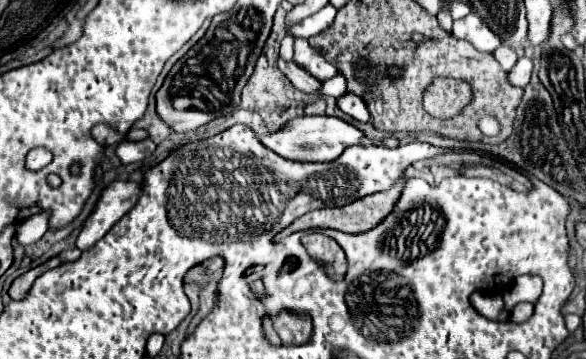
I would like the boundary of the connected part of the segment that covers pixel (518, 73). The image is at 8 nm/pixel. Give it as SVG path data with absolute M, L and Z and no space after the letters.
M522 56L518 62L516 62L516 66L508 72L508 80L510 80L510 84L514 82L514 86L520 86L520 88L524 88L528 82L530 82L530 76L532 76L532 60L530 58L526 58L526 56Z

